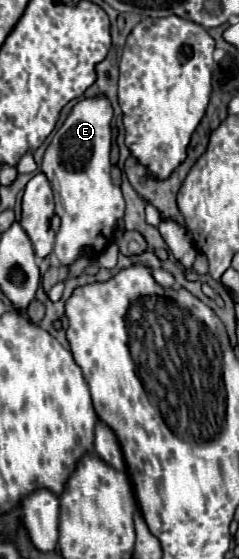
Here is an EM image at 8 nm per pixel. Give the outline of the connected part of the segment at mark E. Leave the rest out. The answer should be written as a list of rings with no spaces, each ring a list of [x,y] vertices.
[[[96,95],[80,99],[46,147],[40,171],[54,189],[56,215],[62,219],[54,247],[62,265],[70,265],[88,249],[100,253],[112,241],[114,225],[124,215],[122,191],[110,179],[112,115],[114,111],[108,97]]]

